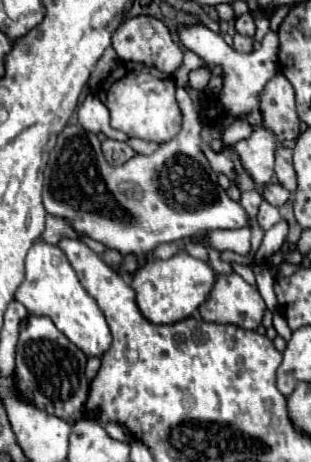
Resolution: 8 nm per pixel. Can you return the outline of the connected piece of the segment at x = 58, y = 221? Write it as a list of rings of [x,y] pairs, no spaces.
[[[49,215],[49,217],[47,217],[47,227],[45,227],[41,239],[47,241],[47,243],[57,245],[59,239],[63,239],[63,237],[69,237],[69,239],[75,239],[75,237],[77,237],[77,239],[79,239],[79,231],[71,225],[69,219]]]

